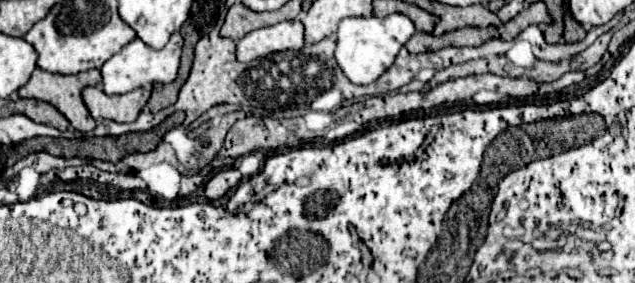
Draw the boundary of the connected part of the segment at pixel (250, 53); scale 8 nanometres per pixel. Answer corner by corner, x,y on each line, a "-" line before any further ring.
293,19
247,33
241,41
237,41
237,59
241,63
249,63
269,53
297,49
303,49
303,25
299,19

